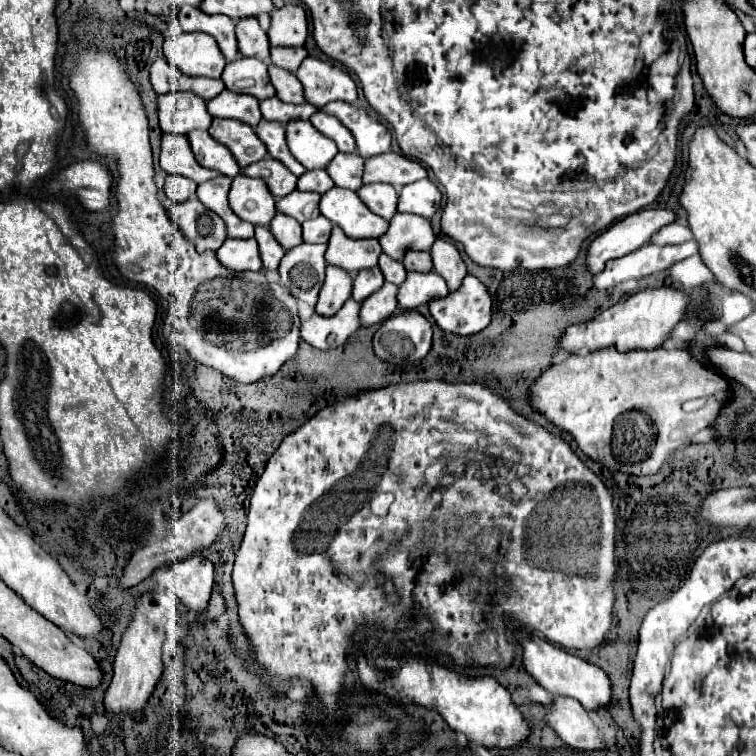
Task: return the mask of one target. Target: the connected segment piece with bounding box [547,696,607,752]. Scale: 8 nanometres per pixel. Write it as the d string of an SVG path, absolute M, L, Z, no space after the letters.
M557 698L553 712L547 714L547 724L561 736L565 744L577 750L607 750L599 728L589 712L573 698Z

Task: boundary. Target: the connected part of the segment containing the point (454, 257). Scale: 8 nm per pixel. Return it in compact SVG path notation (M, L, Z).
M437 238L431 248L431 256L433 256L433 270L445 278L449 290L455 292L457 288L461 288L463 278L467 276L467 268L457 246L449 240Z

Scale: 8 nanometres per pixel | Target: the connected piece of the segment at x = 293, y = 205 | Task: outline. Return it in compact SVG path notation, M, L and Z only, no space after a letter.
M295 190L295 192L279 198L275 206L277 206L277 212L287 214L287 216L295 218L299 224L303 224L305 220L319 216L319 200L321 200L321 194L317 194L317 192Z

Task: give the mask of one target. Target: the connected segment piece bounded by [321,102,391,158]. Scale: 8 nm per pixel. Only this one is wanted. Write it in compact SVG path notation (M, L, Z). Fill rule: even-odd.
M343 102L325 104L321 110L325 114L335 116L345 128L349 128L349 132L355 136L357 150L363 158L371 158L391 150L389 130L381 122L367 116L365 110L355 108L351 104L343 104Z

